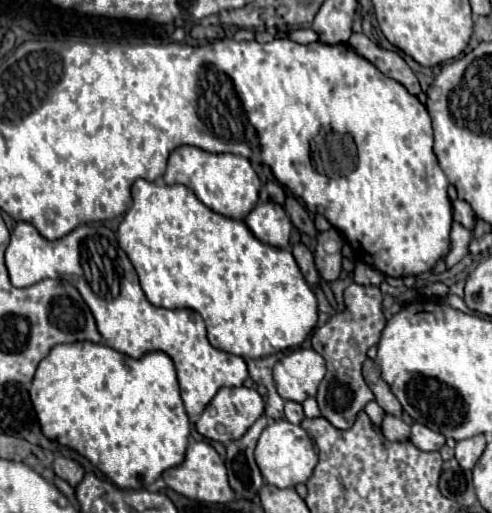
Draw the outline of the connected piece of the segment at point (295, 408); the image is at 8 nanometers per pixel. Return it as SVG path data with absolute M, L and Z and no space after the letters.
M288 401L288 403L286 403L284 413L286 413L286 419L288 419L290 423L294 423L294 425L300 425L300 421L304 419L302 405L300 405L300 403L294 403L294 401Z

